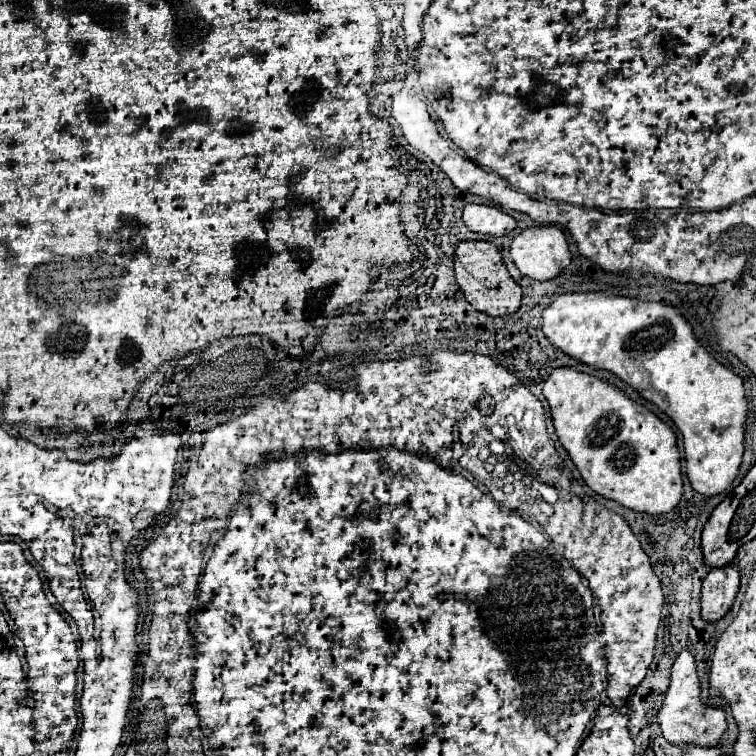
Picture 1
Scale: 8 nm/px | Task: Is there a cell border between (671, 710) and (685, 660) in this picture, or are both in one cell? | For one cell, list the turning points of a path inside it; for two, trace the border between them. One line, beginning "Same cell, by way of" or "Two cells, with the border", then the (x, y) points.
Same cell, by way of (673, 706)

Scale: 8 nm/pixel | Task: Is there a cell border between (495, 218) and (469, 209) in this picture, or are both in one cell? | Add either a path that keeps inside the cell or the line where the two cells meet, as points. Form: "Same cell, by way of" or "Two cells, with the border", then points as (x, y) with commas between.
Same cell, by way of (482, 215)

